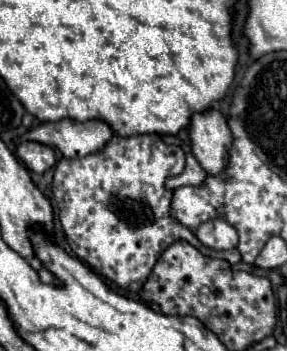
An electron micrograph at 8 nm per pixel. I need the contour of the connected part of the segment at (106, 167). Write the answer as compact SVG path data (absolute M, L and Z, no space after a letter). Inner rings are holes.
M115 135L107 147L99 153L85 155L81 159L67 159L63 157L53 175L53 197L59 205L59 219L67 237L69 247L73 253L85 261L89 267L93 267L99 275L107 277L115 285L119 285L125 291L141 291L145 285L153 265L161 257L161 253L175 241L187 241L197 251L201 251L205 257L217 257L225 259L227 263L235 265L241 261L241 255L237 249L231 251L213 251L199 243L195 233L191 233L187 227L181 227L171 215L169 215L169 203L173 197L173 191L165 189L165 179L181 175L185 167L185 151L177 145L167 145L161 141L159 135L131 135L121 137Z

